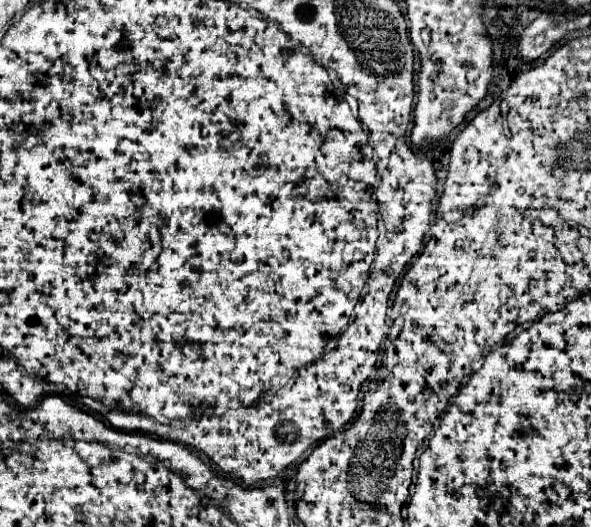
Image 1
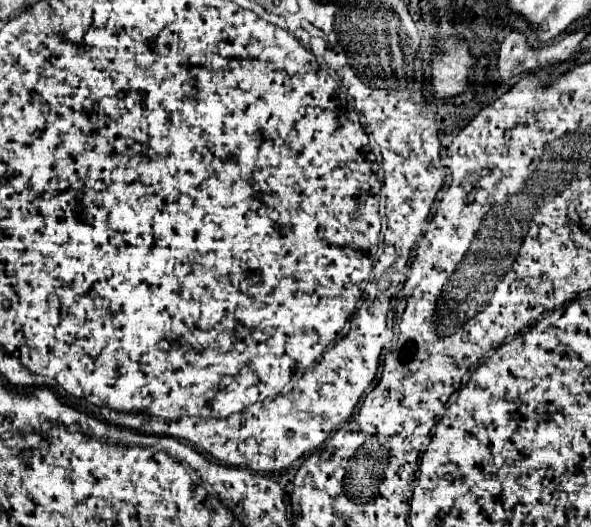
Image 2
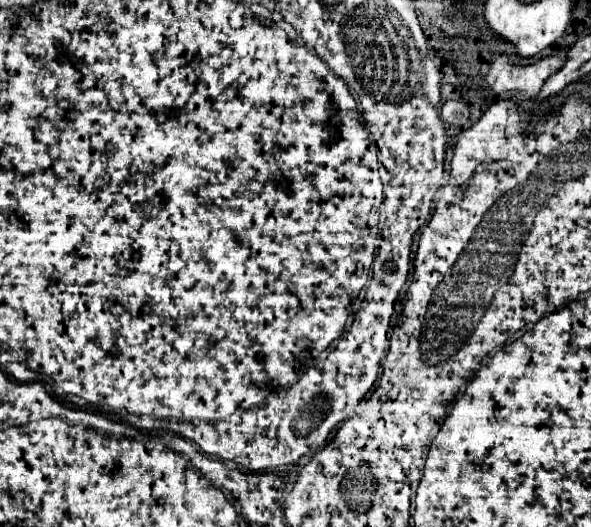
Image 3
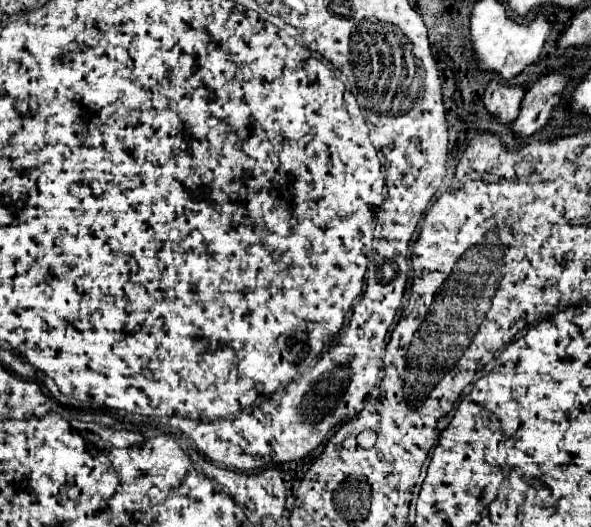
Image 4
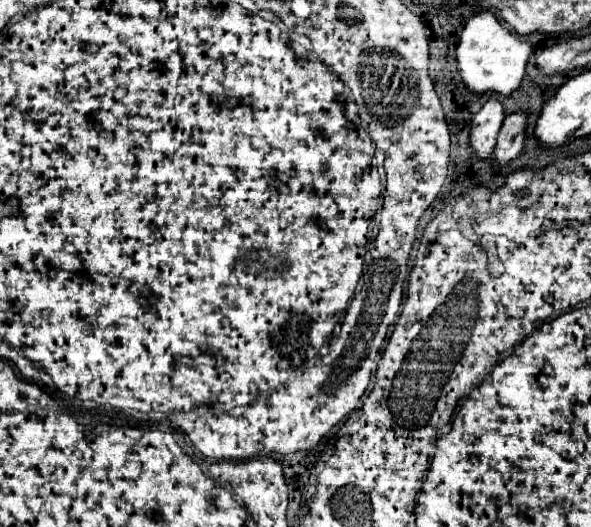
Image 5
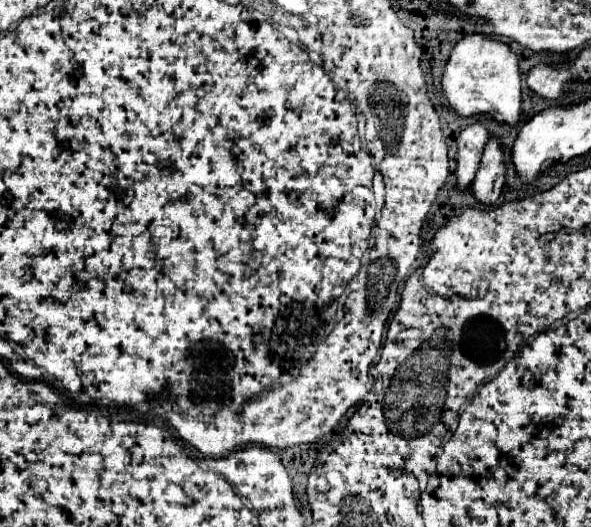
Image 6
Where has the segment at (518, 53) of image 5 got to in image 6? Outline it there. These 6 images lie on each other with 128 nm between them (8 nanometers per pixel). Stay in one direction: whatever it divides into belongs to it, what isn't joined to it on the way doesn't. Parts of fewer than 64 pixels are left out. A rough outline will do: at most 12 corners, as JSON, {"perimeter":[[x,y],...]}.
{"perimeter":[[464,34],[442,78],[460,116],[514,126],[522,106],[518,54]]}

